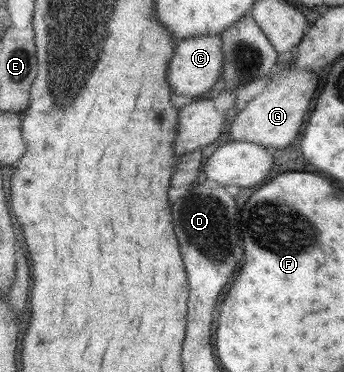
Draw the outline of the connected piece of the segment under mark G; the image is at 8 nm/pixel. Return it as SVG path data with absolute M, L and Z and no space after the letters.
M287 64L279 74L271 74L262 91L236 114L229 128L233 141L285 148L291 140L295 140L299 128L304 124L305 113L309 110L308 104L317 90L317 82L317 72L297 69L293 64Z

